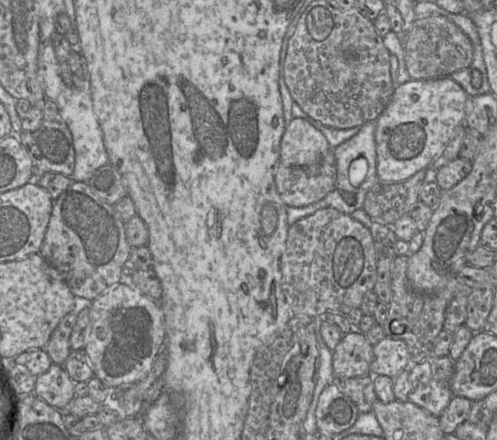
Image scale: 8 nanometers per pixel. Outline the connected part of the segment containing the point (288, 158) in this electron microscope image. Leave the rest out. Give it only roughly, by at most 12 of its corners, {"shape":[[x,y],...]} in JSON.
{"shape":[[303,118],[281,139],[279,163],[316,164],[329,144]]}

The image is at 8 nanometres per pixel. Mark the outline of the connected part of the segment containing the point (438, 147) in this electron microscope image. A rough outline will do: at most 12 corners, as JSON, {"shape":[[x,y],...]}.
{"shape":[[450,77],[394,88],[376,120],[377,175],[427,168],[465,124]]}

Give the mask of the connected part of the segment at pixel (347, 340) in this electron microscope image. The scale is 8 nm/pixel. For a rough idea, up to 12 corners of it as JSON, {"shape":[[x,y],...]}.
{"shape":[[365,333],[343,334],[332,351],[335,380],[371,374]]}

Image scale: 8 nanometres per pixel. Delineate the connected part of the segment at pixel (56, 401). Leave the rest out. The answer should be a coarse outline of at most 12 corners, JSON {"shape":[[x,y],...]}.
{"shape":[[52,362],[34,394],[58,410],[75,398],[75,383]]}

